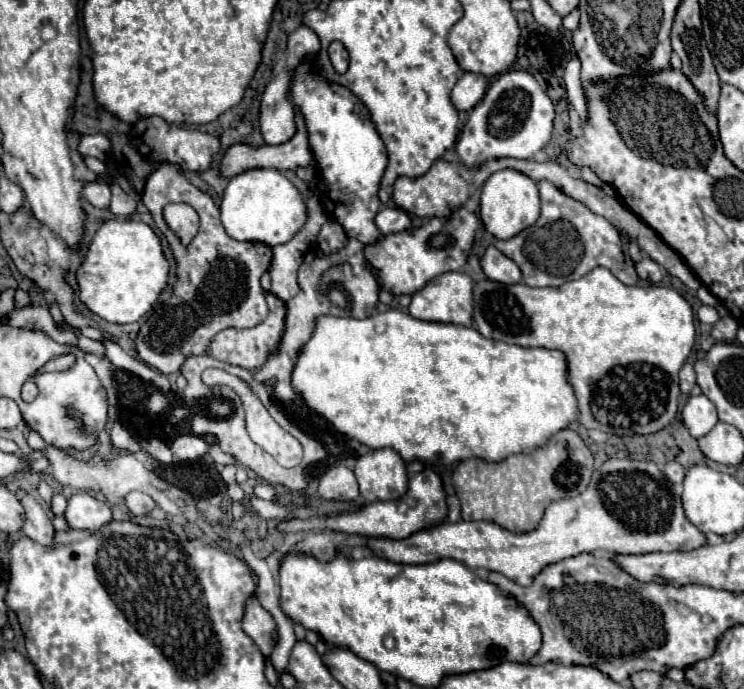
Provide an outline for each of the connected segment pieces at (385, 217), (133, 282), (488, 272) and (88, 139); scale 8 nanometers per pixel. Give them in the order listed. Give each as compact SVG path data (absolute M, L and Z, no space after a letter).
M381 208L375 216L375 226L379 228L381 236L387 236L391 232L407 230L411 226L411 220L401 208Z
M107 220L91 240L87 256L77 270L79 298L107 322L129 324L141 320L167 288L169 262L153 228L137 220Z
M493 244L487 248L485 256L481 258L481 266L483 266L483 272L489 280L495 280L501 284L521 282L519 266L511 258L503 256L503 252L499 252Z
M91 134L83 136L79 144L79 152L83 156L95 156L99 160L107 160L111 154L111 138L107 134Z

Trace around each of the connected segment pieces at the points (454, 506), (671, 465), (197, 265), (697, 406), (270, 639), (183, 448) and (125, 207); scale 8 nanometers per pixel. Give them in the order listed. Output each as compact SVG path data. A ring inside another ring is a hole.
M447 496L447 508L449 508L449 522L457 522L461 516L461 504L457 496Z
M667 462L663 468L663 474L673 482L673 484L681 484L685 478L685 468L679 462Z
M161 164L149 176L143 204L149 208L155 224L173 248L177 258L177 282L171 298L155 306L155 316L151 314L143 322L135 346L139 358L147 366L157 368L163 374L175 374L187 356L205 354L213 336L223 328L253 328L267 318L269 310L259 280L269 270L271 248L261 242L239 242L227 236L213 198L195 188L175 164ZM169 202L185 202L193 206L201 218L201 230L187 246L181 244L163 218L163 208Z
M689 396L683 408L683 424L695 438L705 436L717 424L717 410L711 400L701 396Z
M249 598L247 614L243 618L243 630L253 638L263 656L269 656L277 642L277 624L273 616L257 602L257 598Z
M179 436L173 444L171 444L171 452L177 460L199 460L203 456L207 456L209 452L209 444L199 438L199 436Z
M113 186L113 200L111 200L111 206L109 210L117 216L131 216L135 210L137 210L137 200L131 198L123 188L119 186Z

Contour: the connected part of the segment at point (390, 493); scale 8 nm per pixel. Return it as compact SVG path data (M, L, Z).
M379 448L361 456L355 476L365 502L401 498L407 492L407 464L393 448Z

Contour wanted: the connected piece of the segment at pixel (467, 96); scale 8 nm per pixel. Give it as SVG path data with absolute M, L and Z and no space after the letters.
M465 72L451 90L451 102L457 110L469 112L485 94L487 78L483 74Z

